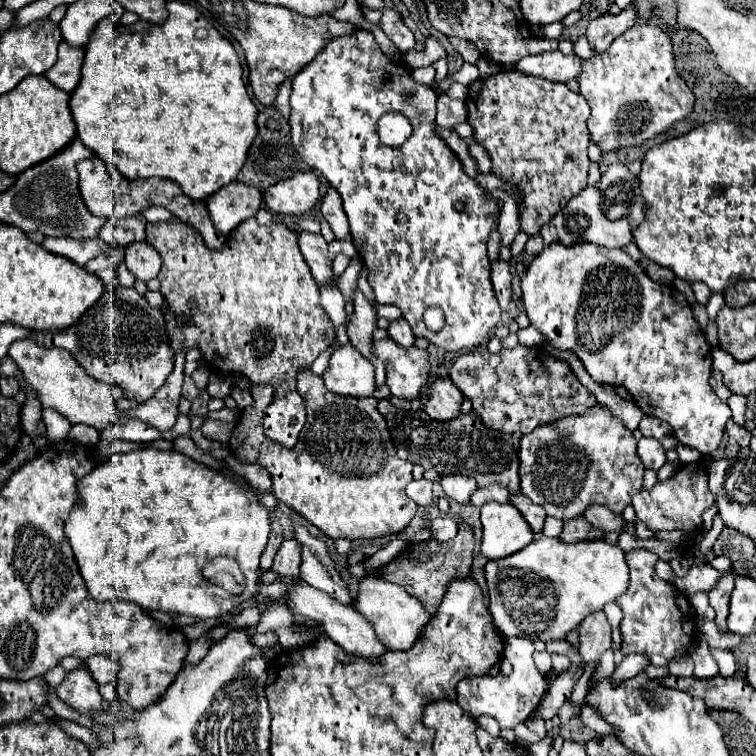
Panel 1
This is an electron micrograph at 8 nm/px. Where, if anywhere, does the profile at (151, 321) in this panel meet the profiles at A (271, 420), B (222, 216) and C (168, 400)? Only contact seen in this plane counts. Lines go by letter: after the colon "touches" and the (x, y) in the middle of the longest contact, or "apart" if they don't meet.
A: touches (166, 332)
B: apart
C: touches (164, 383)

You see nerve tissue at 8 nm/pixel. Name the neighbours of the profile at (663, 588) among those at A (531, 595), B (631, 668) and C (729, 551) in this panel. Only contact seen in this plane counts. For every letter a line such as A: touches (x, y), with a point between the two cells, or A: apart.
A: touches (629, 576)
B: touches (638, 653)
C: apart

